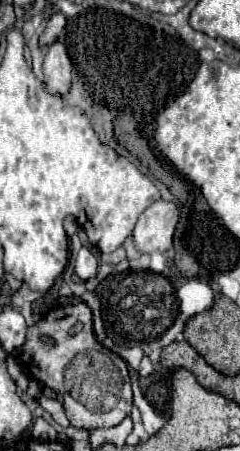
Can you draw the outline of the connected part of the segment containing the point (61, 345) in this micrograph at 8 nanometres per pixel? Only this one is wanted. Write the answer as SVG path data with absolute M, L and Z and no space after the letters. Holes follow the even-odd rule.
M84 302L72 304L72 306L58 306L52 308L40 322L28 328L28 336L24 346L18 350L18 362L42 384L46 384L50 390L58 390L58 394L66 400L66 414L74 428L108 428L120 424L132 410L132 382L128 364L108 348L104 348L92 328L92 312ZM50 334L56 340L56 346L46 346L40 336Z

